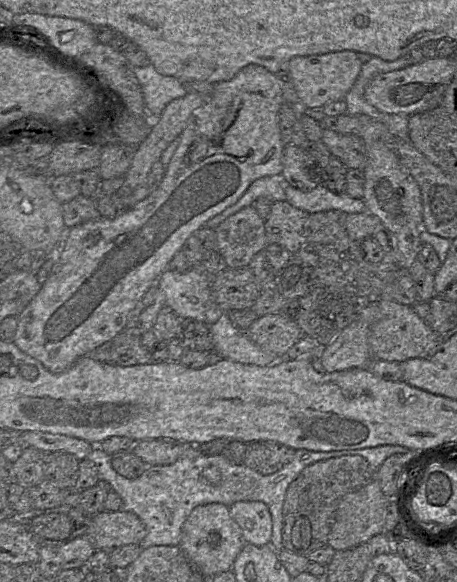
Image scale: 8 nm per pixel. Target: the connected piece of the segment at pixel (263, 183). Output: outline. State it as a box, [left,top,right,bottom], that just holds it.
[204,177,285,229]

